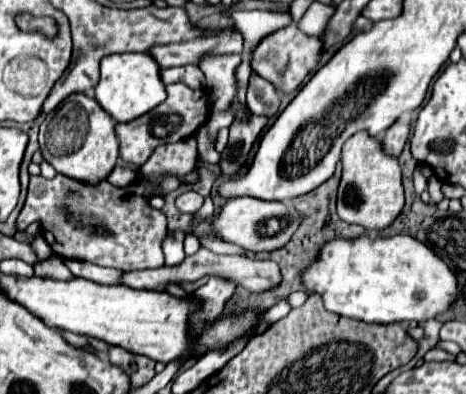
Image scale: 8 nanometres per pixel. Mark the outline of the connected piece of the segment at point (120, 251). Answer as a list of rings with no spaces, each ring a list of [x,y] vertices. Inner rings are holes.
[[[194,138],[158,146],[148,162],[138,170],[138,180],[126,188],[112,186],[108,180],[84,184],[62,174],[56,174],[52,180],[46,180],[44,176],[30,176],[28,196],[16,220],[16,230],[26,230],[32,222],[40,222],[46,242],[60,258],[86,260],[126,272],[160,268],[164,266],[162,242],[168,230],[166,216],[150,206],[150,198],[176,190],[182,176],[194,170],[196,158]]]

